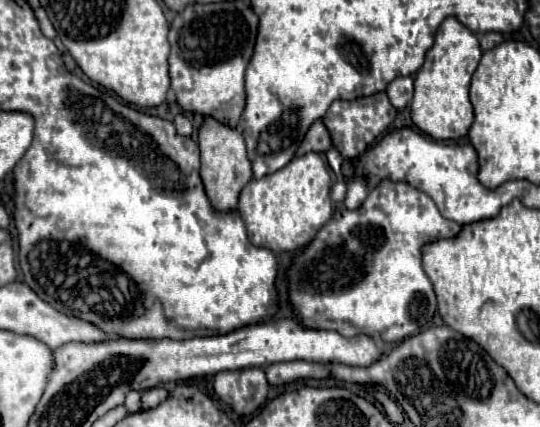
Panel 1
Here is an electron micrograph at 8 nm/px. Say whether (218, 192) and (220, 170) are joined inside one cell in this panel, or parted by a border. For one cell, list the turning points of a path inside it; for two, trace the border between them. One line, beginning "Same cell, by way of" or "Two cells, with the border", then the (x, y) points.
Same cell, by way of (220, 181)

